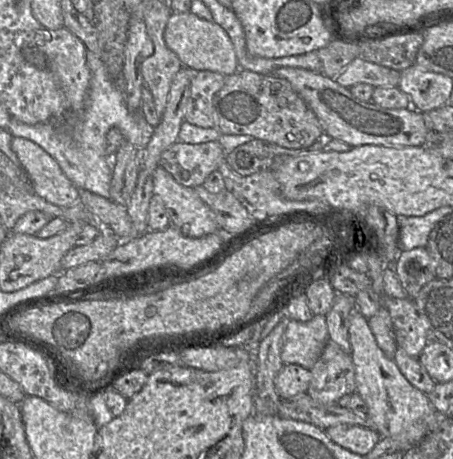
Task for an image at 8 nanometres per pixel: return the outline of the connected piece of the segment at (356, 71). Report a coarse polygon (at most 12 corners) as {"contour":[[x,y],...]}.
{"contour":[[362,58],[335,78],[345,87],[364,83],[398,87],[401,73]]}

